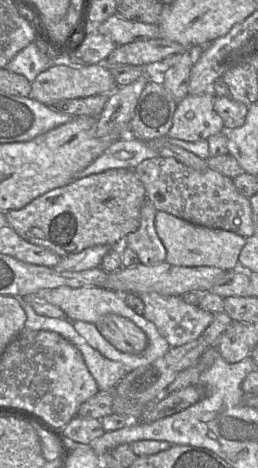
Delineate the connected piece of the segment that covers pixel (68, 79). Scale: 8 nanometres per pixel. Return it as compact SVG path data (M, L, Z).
M104 63L54 65L38 74L31 85L30 97L49 107L64 99L84 98L100 94L109 95L118 87L110 69Z

